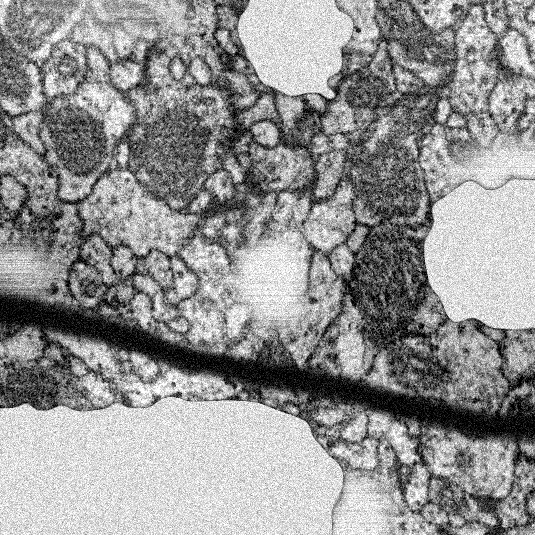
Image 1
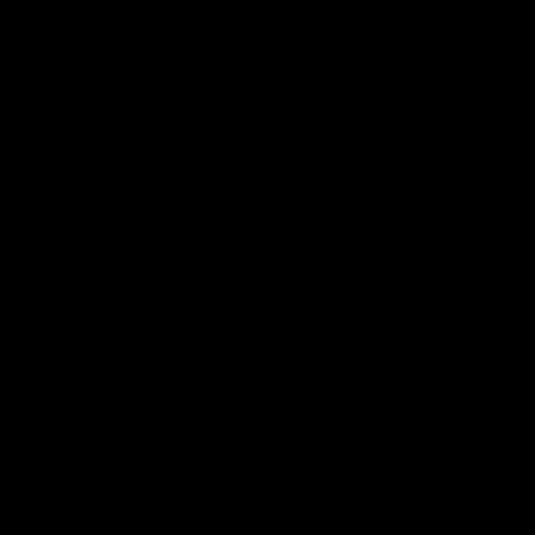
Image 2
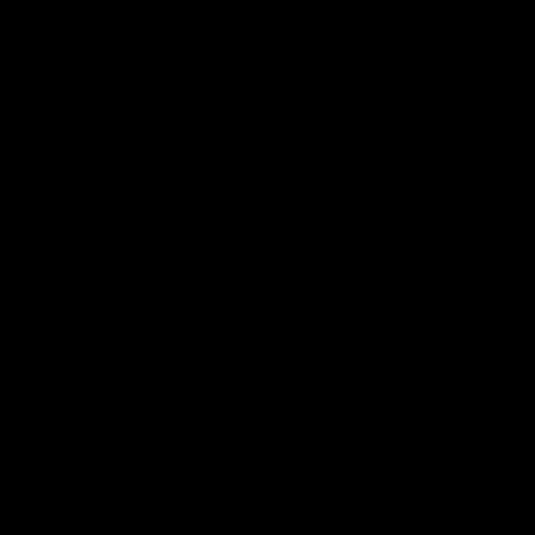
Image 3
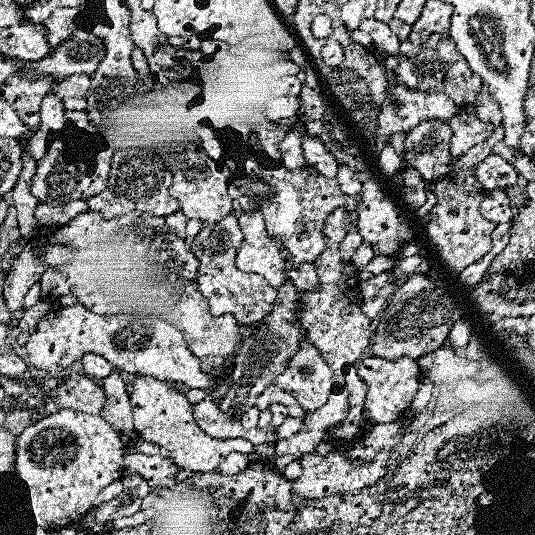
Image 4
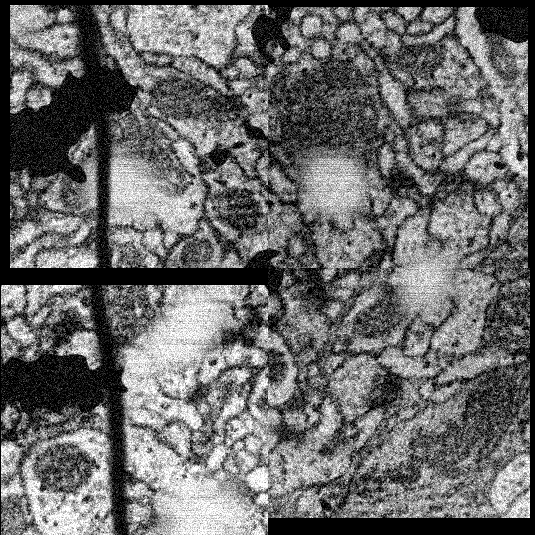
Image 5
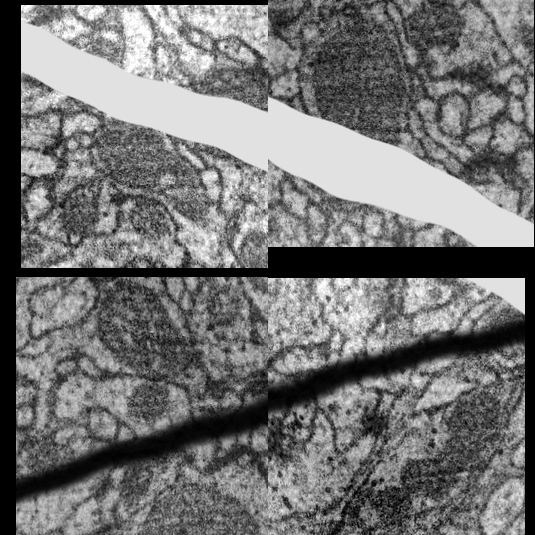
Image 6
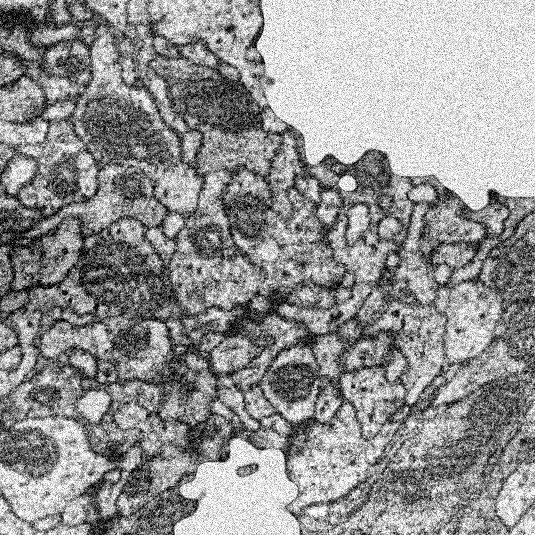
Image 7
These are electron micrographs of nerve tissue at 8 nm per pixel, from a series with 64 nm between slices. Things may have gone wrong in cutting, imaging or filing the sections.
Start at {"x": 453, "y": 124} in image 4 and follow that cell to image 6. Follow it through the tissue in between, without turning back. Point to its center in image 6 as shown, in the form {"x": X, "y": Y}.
{"x": 484, "y": 108}

